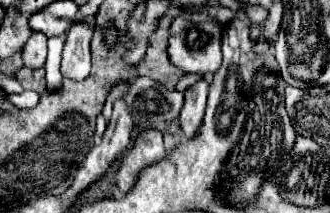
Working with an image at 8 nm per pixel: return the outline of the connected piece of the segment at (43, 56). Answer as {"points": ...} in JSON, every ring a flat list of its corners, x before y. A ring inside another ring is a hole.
{"points":[[33,32,27,46,23,48,23,64,27,68,43,68,47,60,47,36,43,32]]}

